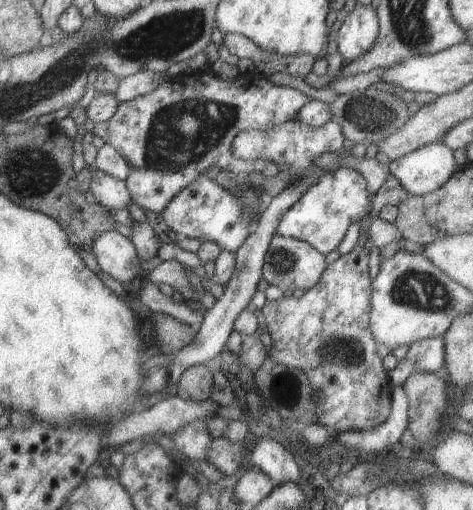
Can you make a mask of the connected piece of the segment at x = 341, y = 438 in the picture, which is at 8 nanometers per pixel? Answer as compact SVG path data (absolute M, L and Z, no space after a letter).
M392 386L390 415L382 425L370 431L344 431L335 435L336 443L353 448L361 454L375 454L391 451L399 443L404 429L407 429L408 401L401 386Z

